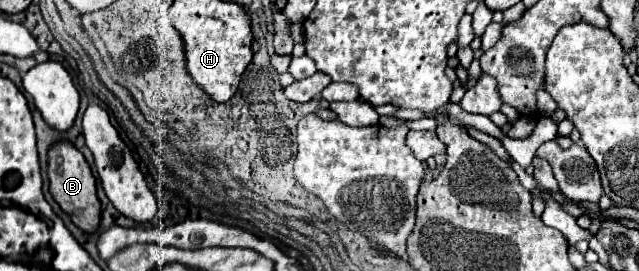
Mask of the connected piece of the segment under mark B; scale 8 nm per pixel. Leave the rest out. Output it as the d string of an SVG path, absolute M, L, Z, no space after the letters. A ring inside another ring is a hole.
M68 140L54 142L48 150L48 180L52 198L60 204L60 208L70 214L72 222L80 226L84 232L94 232L100 224L100 200L96 196L96 178L92 176L90 164L84 154Z

